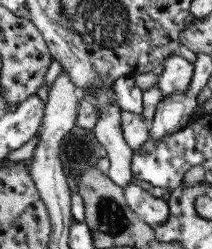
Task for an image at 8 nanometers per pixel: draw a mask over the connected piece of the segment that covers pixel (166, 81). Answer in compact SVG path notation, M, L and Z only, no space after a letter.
M180 55L167 56L163 70L157 76L156 86L164 96L172 93L185 93L188 83L192 80L193 64Z

